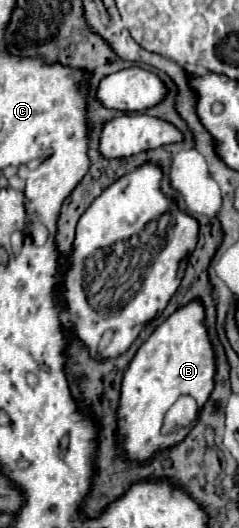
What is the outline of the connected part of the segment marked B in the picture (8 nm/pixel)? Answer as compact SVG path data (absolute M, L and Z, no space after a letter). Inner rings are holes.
M191 300L187 306L175 310L159 328L155 328L155 332L137 350L123 376L121 402L117 412L117 434L121 438L123 452L131 460L147 462L153 454L181 442L193 424L165 434L165 414L181 394L199 398L199 408L203 408L213 390L215 372L215 350L205 326L205 306L201 300Z

